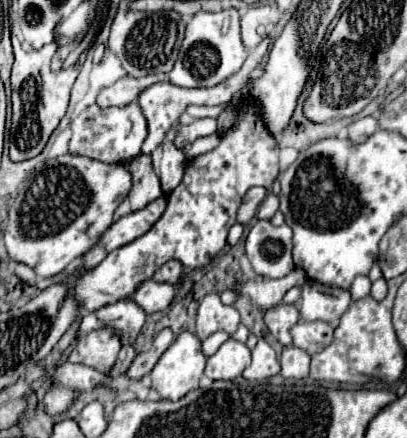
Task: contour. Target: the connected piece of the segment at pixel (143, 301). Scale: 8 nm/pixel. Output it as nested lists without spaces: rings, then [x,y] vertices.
[[[185,274],[181,276],[179,284],[159,284],[159,282],[153,282],[153,280],[143,280],[143,284],[139,284],[139,288],[131,296],[127,296],[125,300],[135,302],[147,314],[161,312],[161,310],[169,308],[169,304],[177,296],[177,292],[183,284],[183,278],[185,278]]]

